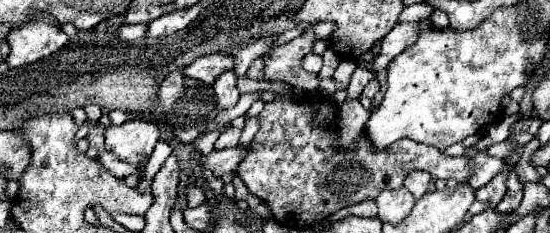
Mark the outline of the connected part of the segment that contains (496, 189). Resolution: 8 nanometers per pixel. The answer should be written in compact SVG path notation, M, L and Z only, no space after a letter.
M505 163L505 171L501 175L495 175L485 187L475 191L475 197L483 203L487 203L491 209L495 209L499 205L499 201L503 199L505 191L507 191L507 177L509 177L509 165Z

